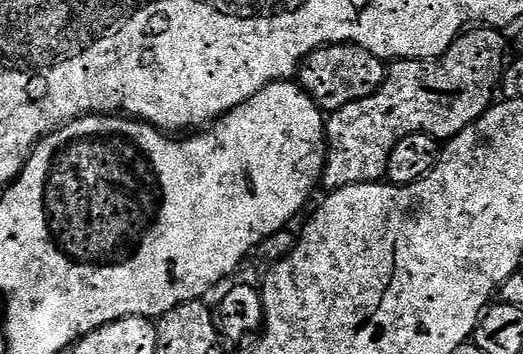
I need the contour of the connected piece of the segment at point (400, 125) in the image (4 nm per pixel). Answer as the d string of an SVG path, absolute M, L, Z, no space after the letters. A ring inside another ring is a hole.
M473 27L457 37L442 57L433 61L394 60L388 66L385 82L376 91L332 110L325 127L327 148L323 185L326 185L326 190L341 189L344 185L354 185L359 181L382 180L386 176L385 168L391 151L395 143L403 139L403 135L426 133L444 143L480 119L489 110L489 106L494 104L493 89L495 93L507 61L505 45L497 33L500 32L493 27Z

